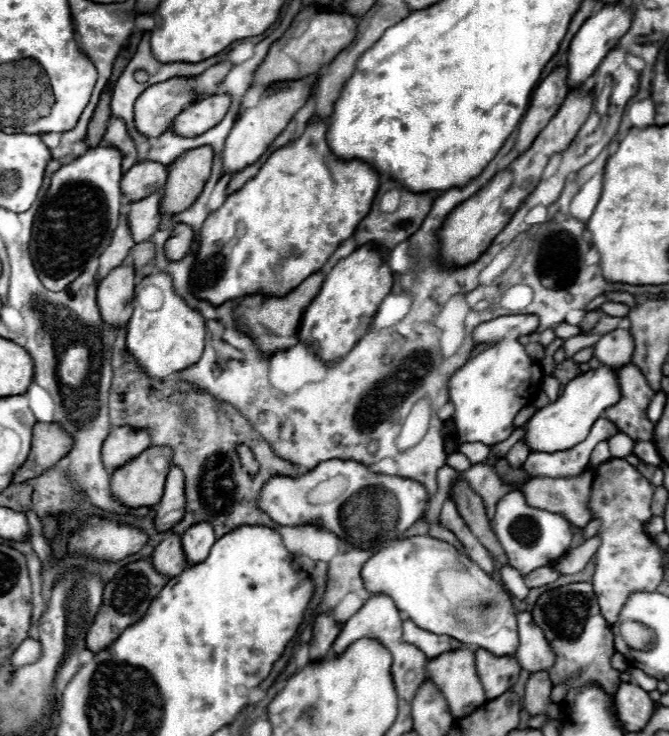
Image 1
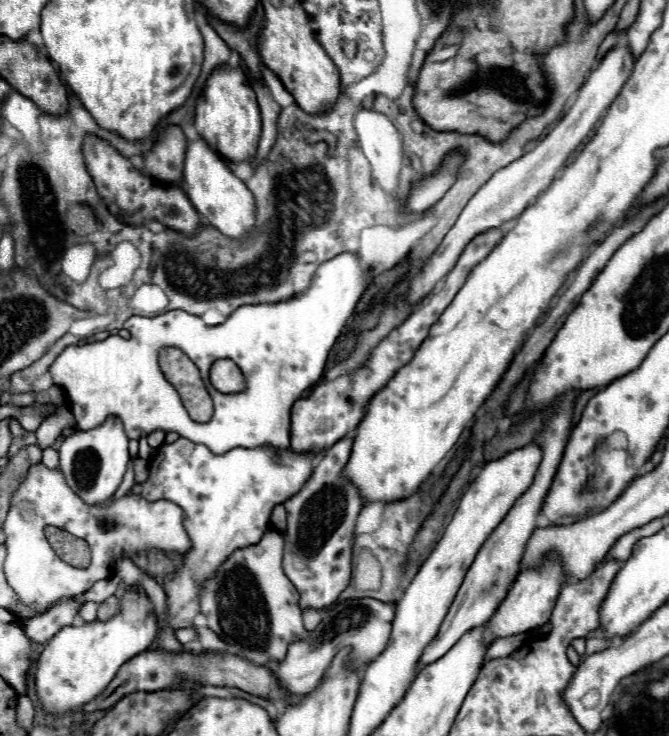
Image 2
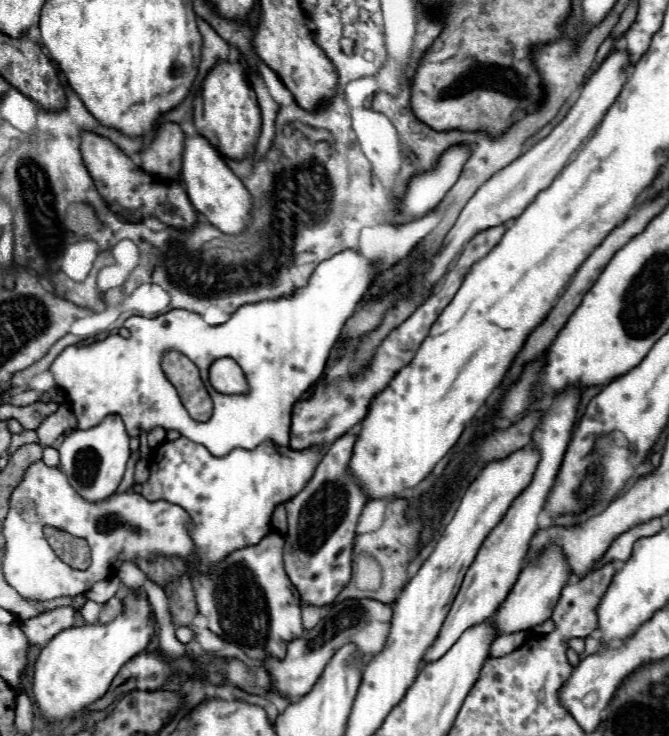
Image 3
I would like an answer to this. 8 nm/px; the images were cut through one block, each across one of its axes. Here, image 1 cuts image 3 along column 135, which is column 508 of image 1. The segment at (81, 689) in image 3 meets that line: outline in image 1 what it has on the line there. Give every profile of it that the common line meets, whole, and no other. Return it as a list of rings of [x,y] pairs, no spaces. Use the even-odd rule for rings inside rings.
[[[412,536],[398,540],[394,546],[382,548],[364,564],[362,580],[366,590],[370,590],[372,594],[390,596],[396,608],[408,614],[408,618],[422,630],[452,636],[464,644],[484,648],[494,656],[514,656],[518,650],[518,624],[510,592],[500,582],[492,580],[466,554],[460,554],[454,546],[442,540],[430,536]]]

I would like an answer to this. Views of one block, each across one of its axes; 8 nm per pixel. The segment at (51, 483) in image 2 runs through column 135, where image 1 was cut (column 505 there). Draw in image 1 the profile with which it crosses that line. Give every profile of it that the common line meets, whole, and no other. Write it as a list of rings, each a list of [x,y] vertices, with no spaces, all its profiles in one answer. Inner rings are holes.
[[[520,490],[508,492],[506,496],[500,498],[500,502],[496,504],[492,528],[506,552],[508,564],[520,570],[522,576],[542,566],[554,566],[556,560],[562,558],[572,544],[572,524],[562,514],[528,506]]]

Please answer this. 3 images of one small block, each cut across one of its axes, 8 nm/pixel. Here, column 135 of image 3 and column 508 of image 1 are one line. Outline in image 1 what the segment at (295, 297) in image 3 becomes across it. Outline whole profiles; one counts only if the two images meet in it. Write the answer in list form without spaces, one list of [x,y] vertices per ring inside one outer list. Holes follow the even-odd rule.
[[[526,314],[526,316],[500,316],[496,320],[484,322],[474,330],[474,342],[476,344],[492,344],[490,348],[486,348],[484,352],[480,352],[476,358],[470,358],[448,382],[448,398],[454,406],[454,414],[452,420],[456,424],[460,442],[482,442],[482,444],[498,444],[502,440],[506,440],[512,432],[514,432],[514,418],[520,412],[520,408],[528,406],[536,394],[540,392],[542,386],[542,366],[532,360],[524,346],[518,342],[518,336],[522,334],[532,334],[538,328],[538,316],[534,314]]]

